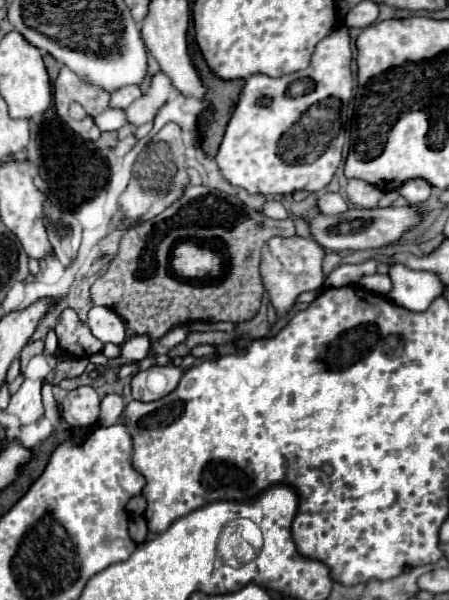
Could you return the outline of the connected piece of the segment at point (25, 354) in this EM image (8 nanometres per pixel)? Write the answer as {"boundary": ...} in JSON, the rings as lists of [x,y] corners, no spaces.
{"boundary":[[[40,340],[28,342],[28,344],[22,348],[22,352],[20,352],[20,366],[22,366],[22,372],[26,370],[28,360],[30,360],[34,354],[40,354],[40,350],[44,350],[44,344],[40,344]]]}

